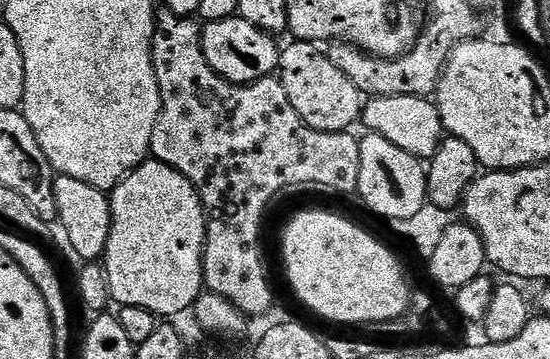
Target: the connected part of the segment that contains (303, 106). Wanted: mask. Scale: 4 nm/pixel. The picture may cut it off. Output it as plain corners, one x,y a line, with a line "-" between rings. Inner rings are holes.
299,40
289,41
289,46
286,45
280,51
280,65
278,67
278,77
280,83
286,88
286,96
290,100
290,104
294,104
294,112
298,112
298,116
302,116
302,120
306,124
310,124
310,128
314,128
318,132
348,132
353,129
352,125
359,123
362,118
362,96
358,92
358,88
354,88
354,84
350,84
349,78
339,70
334,68
334,64
328,59
327,53
317,43
301,42

